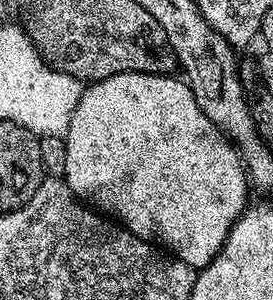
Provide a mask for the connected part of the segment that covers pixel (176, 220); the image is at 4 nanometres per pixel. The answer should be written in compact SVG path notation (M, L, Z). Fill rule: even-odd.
M127 71L89 82L83 88L81 100L78 101L77 108L74 109L73 116L70 118L69 133L63 140L66 145L66 169L62 178L77 199L99 209L105 216L111 217L121 227L124 227L130 233L134 233L139 239L159 245L165 252L175 255L177 259L186 261L186 265L191 267L197 269L208 267L210 261L214 261L214 257L220 252L224 242L228 240L230 229L239 221L245 207L249 206L248 191L250 192L250 184L239 150L233 146L227 135L223 135L214 126L210 117L206 117L206 113L202 113L191 87L183 78Z

